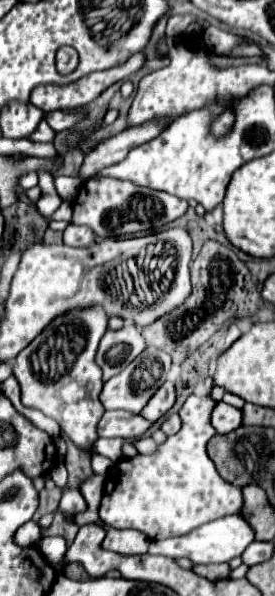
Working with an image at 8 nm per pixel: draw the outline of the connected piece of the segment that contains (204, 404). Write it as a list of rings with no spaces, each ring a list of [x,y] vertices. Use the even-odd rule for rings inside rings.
[[[211,375],[205,379],[205,393],[191,395],[179,409],[183,427],[159,445],[155,455],[139,455],[121,459],[107,475],[105,494],[99,507],[99,517],[113,529],[137,529],[151,541],[183,537],[193,529],[233,513],[241,513],[243,493],[239,487],[221,479],[215,463],[209,459],[207,443],[217,435],[211,425],[211,413],[217,401],[211,397],[215,385]]]

